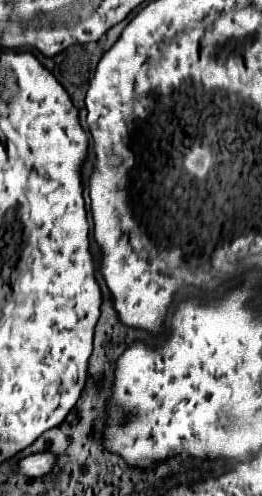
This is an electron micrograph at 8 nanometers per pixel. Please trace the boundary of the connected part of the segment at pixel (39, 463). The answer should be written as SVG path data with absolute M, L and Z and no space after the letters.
M37 453L37 455L29 455L29 457L21 459L19 471L27 477L43 477L55 467L55 463L57 463L55 453Z

